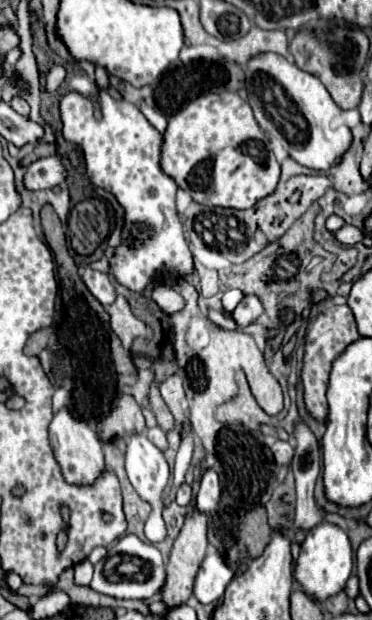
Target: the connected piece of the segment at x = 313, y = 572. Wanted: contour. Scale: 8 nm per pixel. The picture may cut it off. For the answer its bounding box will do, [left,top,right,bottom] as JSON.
[294,522,354,602]

